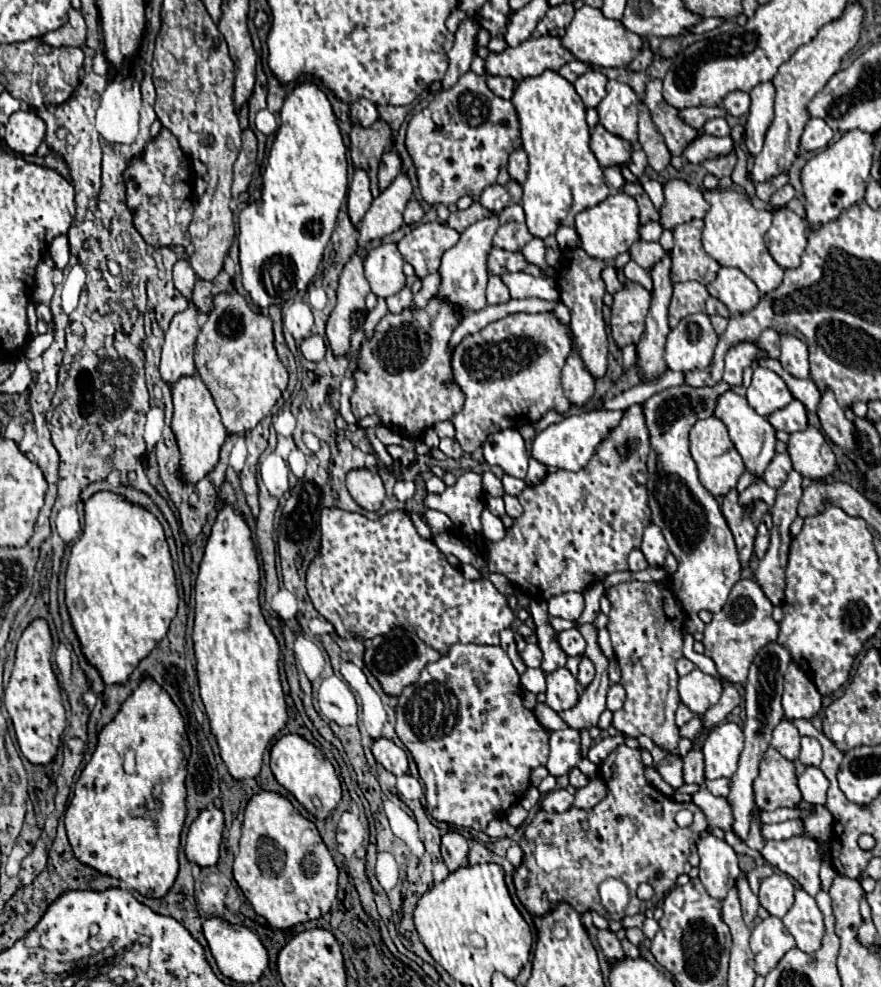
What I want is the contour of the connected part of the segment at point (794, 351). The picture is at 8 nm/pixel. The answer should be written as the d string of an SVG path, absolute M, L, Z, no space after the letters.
M782 334L780 338L780 364L786 372L790 372L794 378L808 378L808 348L804 342L800 342L792 334Z

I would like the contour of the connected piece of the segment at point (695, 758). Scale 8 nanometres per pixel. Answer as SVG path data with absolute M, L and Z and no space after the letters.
M690 750L684 756L684 782L686 784L704 784L704 754L698 750Z

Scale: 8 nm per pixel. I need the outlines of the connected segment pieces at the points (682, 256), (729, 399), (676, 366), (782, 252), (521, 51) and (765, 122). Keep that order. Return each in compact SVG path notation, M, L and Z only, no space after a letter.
M692 220L674 228L674 248L670 252L672 258L672 282L688 282L696 280L708 286L718 270L720 264L702 250L702 220Z
M728 390L724 394L718 396L716 400L716 408L714 408L714 416L720 418L728 432L730 432L730 440L734 442L736 450L740 452L740 456L744 458L744 464L750 472L754 472L756 476L762 476L768 462L774 458L774 444L776 444L776 436L774 436L774 428L770 426L770 422L756 414L754 408L748 404L748 400L744 396L738 396L734 390Z
M690 314L670 330L666 342L666 364L674 372L704 370L712 362L718 334L706 314Z
M780 208L774 212L774 220L770 230L766 232L766 246L774 262L784 268L798 268L802 252L806 248L808 228L806 222L788 208Z
M530 38L516 48L506 48L502 54L490 54L486 58L486 74L510 76L520 82L524 78L540 76L546 70L558 72L570 60L572 54L562 48L560 38Z
M764 82L760 86L756 86L750 92L752 98L752 106L750 106L750 114L748 114L748 122L746 122L746 148L750 156L756 156L762 150L762 142L764 142L764 134L772 122L772 114L774 114L774 86L772 82Z

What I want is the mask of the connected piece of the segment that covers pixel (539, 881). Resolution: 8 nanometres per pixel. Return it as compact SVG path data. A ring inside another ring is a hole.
M620 744L614 752L608 754L608 758L598 766L598 776L600 780L604 780L604 784L608 786L608 794L602 802L598 802L594 808L590 810L578 810L578 808L570 808L568 812L556 814L556 834L560 834L562 838L562 846L558 846L564 852L564 860L558 868L554 868L552 872L544 872L534 856L534 850L528 846L528 838L524 836L520 840L520 846L524 850L524 860L522 864L514 870L514 886L516 886L516 894L520 898L520 902L524 904L524 908L532 914L532 916L544 916L546 912L550 912L552 908L556 908L558 904L566 902L570 904L578 914L584 912L598 912L608 920L622 920L624 916L634 916L638 912L642 912L642 908L648 908L652 904L658 904L664 894L668 890L674 888L676 878L680 874L688 874L692 866L688 864L688 856L690 856L690 848L696 842L696 838L700 836L702 830L708 828L708 820L704 818L704 812L696 806L696 804L684 804L684 802L676 802L668 796L664 796L660 790L656 790L644 776L644 764L642 764L642 748L628 748L626 744ZM688 808L690 812L694 812L694 824L688 828L678 828L678 824L674 822L674 816L678 810ZM570 846L576 846L576 850L570 850ZM662 872L664 876L658 880L654 874ZM604 878L620 878L628 888L630 888L630 904L626 906L624 914L608 914L600 902L598 896L598 886L600 882L604 882ZM648 882L654 888L654 898L650 902L644 902L636 896L636 890L640 884Z

